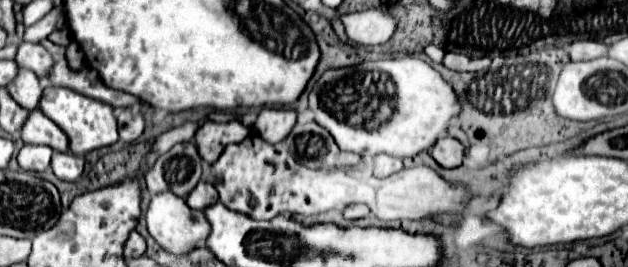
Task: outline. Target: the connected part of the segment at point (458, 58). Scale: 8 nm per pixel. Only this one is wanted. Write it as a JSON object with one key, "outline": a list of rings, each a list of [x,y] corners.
{"outline":[[[448,52],[444,58],[444,66],[456,72],[478,72],[478,70],[488,70],[490,58],[468,58],[462,54]]]}

